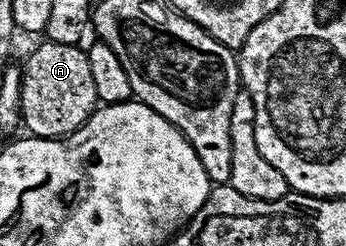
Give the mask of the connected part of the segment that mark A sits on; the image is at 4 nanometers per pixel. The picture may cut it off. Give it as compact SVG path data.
M42 41L42 44L27 57L26 64L21 64L20 70L22 121L25 130L30 130L27 132L31 136L39 139L61 139L71 135L99 106L88 57L81 46Z

